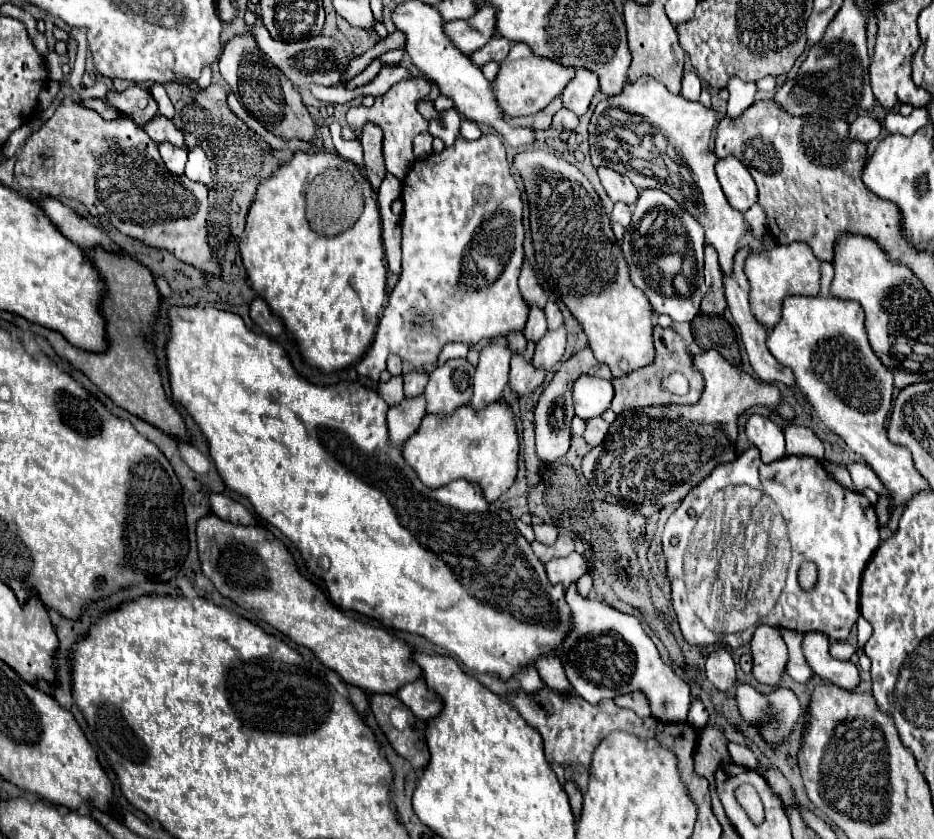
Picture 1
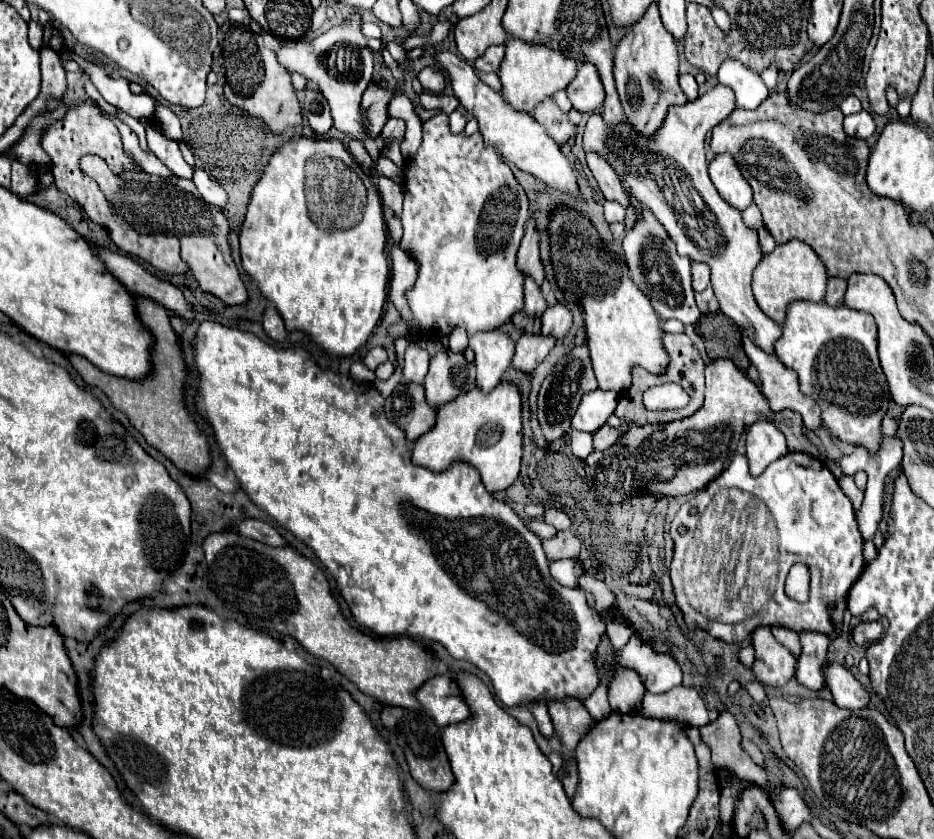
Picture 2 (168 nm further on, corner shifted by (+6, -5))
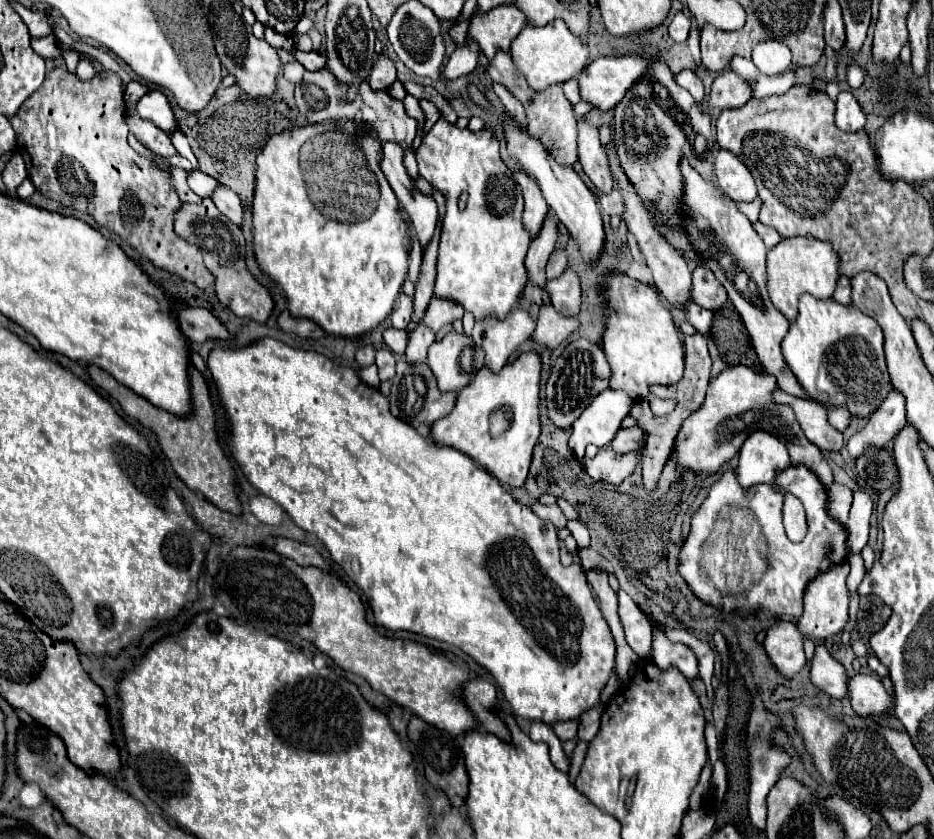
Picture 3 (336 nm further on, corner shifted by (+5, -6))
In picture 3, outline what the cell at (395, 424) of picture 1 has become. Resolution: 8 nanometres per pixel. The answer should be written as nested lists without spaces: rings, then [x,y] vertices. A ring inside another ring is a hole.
[[[397,361],[397,375],[393,377],[391,383],[393,383],[389,393],[391,413],[415,429],[419,429],[419,425],[423,423],[431,425],[439,417],[447,417],[455,405],[457,393],[439,393],[439,389],[435,389],[435,377],[427,367],[427,363],[407,365],[407,361]]]

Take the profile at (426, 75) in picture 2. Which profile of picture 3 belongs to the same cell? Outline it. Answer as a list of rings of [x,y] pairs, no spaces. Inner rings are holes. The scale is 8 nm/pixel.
[[[469,41],[465,47],[457,47],[457,51],[453,51],[447,65],[443,67],[441,77],[447,81],[453,81],[453,79],[473,71],[477,65],[477,55],[479,55],[479,47],[473,41]]]

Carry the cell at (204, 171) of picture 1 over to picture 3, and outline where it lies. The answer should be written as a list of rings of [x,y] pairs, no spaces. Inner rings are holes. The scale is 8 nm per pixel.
[[[219,185],[213,195],[211,195],[213,203],[217,205],[217,209],[229,219],[233,221],[235,225],[241,225],[243,221],[243,209],[241,209],[241,201],[239,201],[239,195],[229,189],[227,185]]]

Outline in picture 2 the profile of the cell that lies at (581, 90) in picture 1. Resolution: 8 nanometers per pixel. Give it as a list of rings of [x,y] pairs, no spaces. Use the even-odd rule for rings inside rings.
[[[582,64],[578,68],[576,78],[566,88],[572,106],[578,112],[596,112],[604,104],[604,86],[600,82],[600,74],[592,64]]]

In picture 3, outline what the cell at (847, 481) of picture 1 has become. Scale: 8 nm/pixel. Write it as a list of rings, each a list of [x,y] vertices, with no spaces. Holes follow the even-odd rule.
[[[853,489],[853,503],[849,511],[847,531],[851,537],[851,555],[859,553],[869,539],[869,519],[873,513],[873,499],[863,489]]]

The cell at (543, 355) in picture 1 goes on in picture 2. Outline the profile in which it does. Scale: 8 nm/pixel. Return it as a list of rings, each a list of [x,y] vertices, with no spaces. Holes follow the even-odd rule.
[[[556,302],[554,306],[548,306],[542,314],[542,334],[552,334],[556,338],[562,338],[572,326],[572,312]]]

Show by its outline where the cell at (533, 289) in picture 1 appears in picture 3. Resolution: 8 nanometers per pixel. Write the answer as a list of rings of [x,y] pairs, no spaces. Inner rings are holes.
[[[519,169],[515,171],[515,179],[521,185],[523,197],[525,197],[525,211],[523,211],[523,227],[525,231],[531,235],[531,239],[535,239],[541,229],[543,229],[543,221],[547,217],[547,203],[543,199],[543,195],[539,193],[539,187],[525,175],[519,173]]]

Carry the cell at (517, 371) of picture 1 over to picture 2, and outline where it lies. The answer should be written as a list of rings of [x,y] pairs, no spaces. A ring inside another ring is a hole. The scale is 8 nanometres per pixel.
[[[524,332],[520,340],[516,342],[516,354],[514,354],[514,368],[520,368],[524,372],[532,372],[554,348],[556,340],[554,336],[544,336],[544,334],[532,334]]]

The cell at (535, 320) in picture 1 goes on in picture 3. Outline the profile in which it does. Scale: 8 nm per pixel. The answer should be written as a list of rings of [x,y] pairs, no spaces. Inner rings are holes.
[[[547,217],[545,225],[543,225],[543,233],[539,233],[539,237],[535,241],[531,241],[531,247],[527,251],[525,257],[525,267],[529,273],[529,281],[537,287],[545,287],[547,279],[545,279],[545,265],[547,259],[555,247],[555,239],[557,239],[557,227],[555,223]]]

